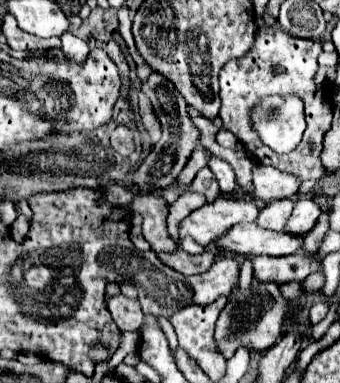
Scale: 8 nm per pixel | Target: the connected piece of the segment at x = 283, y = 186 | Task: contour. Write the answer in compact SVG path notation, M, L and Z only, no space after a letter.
M256 164L254 166L254 196L244 194L242 190L238 190L234 194L222 194L222 196L224 198L242 198L242 200L260 198L264 202L272 202L272 200L292 198L298 192L300 184L302 184L302 180L294 174L282 174L282 170L276 170L272 166Z

